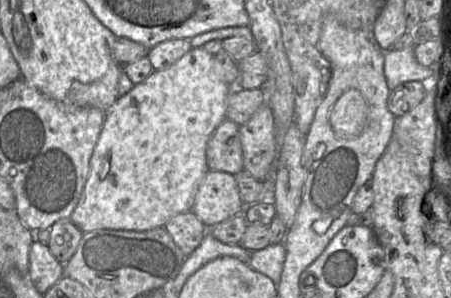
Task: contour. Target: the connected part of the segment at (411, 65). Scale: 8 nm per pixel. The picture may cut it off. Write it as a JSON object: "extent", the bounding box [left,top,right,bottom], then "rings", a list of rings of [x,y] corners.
{"extent":[383,47,435,91],"rings":[[[414,47],[383,51],[383,70],[390,91],[404,82],[432,78],[435,72],[435,64],[425,67],[418,63],[414,54]]]}

